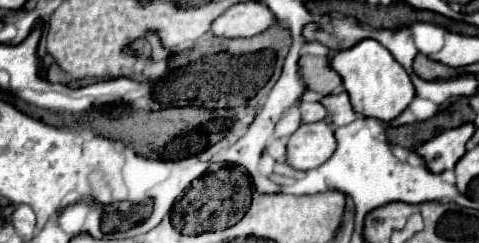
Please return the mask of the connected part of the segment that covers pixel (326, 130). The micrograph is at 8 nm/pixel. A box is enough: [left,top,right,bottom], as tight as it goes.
[287,120,335,170]

